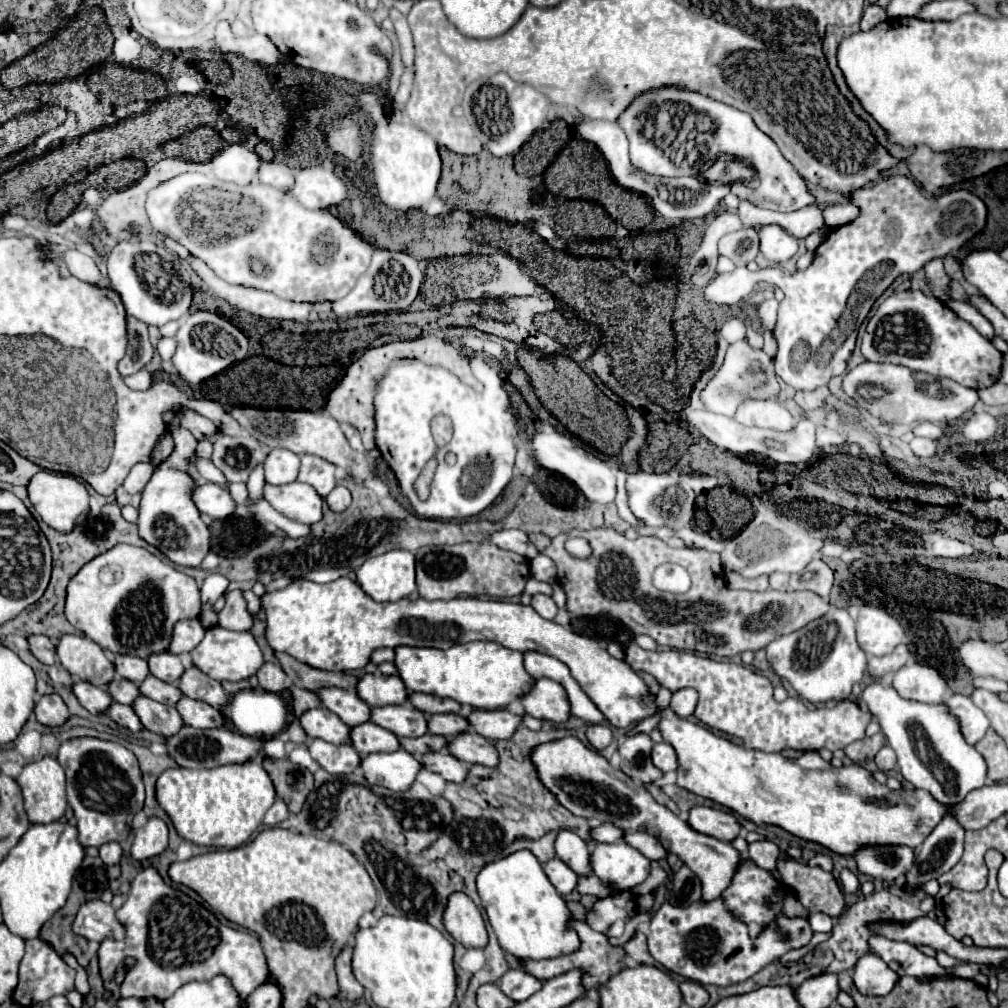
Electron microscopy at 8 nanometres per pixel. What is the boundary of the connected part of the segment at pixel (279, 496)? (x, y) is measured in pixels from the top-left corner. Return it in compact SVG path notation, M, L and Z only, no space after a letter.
M290 482L284 486L266 484L264 500L290 520L302 524L314 524L322 518L322 498L312 486L302 482Z

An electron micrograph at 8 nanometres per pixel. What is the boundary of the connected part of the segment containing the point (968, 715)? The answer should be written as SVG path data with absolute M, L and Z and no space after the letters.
M954 694L946 700L948 710L952 710L952 714L956 714L958 722L960 722L960 732L964 734L964 740L974 746L990 728L990 722L986 718L986 714L972 704L970 696L962 696L962 694Z

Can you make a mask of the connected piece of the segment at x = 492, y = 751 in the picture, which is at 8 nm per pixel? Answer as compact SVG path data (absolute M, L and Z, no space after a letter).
M474 730L462 732L458 734L450 744L448 750L452 756L456 756L458 760L466 762L466 764L482 764L482 766L496 766L498 762L498 754L496 754L496 746L494 742L486 740L484 736L476 734Z

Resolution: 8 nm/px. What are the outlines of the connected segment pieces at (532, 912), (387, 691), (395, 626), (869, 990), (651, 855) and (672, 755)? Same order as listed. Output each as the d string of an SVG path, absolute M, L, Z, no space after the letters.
M520 850L506 858L500 858L498 862L486 864L476 878L476 884L478 884L480 898L486 902L488 920L504 952L512 954L518 960L546 960L546 958L558 958L564 954L574 954L580 948L580 938L576 930L570 928L574 914L570 912L562 896L556 892L556 888L550 884L548 876L544 874L540 862L536 860L532 852Z
M366 674L358 682L358 696L370 706L398 706L408 702L408 690L400 676Z
M342 576L328 584L316 584L308 580L298 580L284 590L264 594L260 598L262 608L266 612L266 638L274 652L284 652L294 656L296 660L320 668L320 670L358 670L370 662L370 654L376 648L398 648L398 646L432 646L432 648L450 648L454 644L466 644L472 640L492 640L510 650L526 652L536 650L548 656L558 658L570 668L572 678L582 686L582 690L590 696L590 700L600 708L606 720L612 726L628 728L632 722L640 722L650 718L656 708L656 696L648 692L644 680L624 662L616 660L606 652L606 648L592 638L580 636L552 620L544 620L536 614L532 606L522 606L514 602L492 602L480 598L454 598L454 600L398 600L398 602L374 602L364 590L358 586L356 580Z
M866 954L858 960L858 964L854 966L854 984L856 988L862 992L862 994L868 994L868 996L874 996L874 994L880 994L880 982L896 982L896 974L878 974L874 976L874 970L892 970L880 956L876 954Z
M628 832L628 834L624 834L624 840L630 846L634 846L636 850L640 850L648 860L662 860L662 858L668 856L668 852L660 844L660 840L654 838L652 834L646 834L646 832Z
M660 742L660 744L654 744L652 748L652 760L654 760L654 766L660 768L662 772L670 772L670 770L676 770L678 768L678 760L676 760L676 752L670 744L666 742Z

